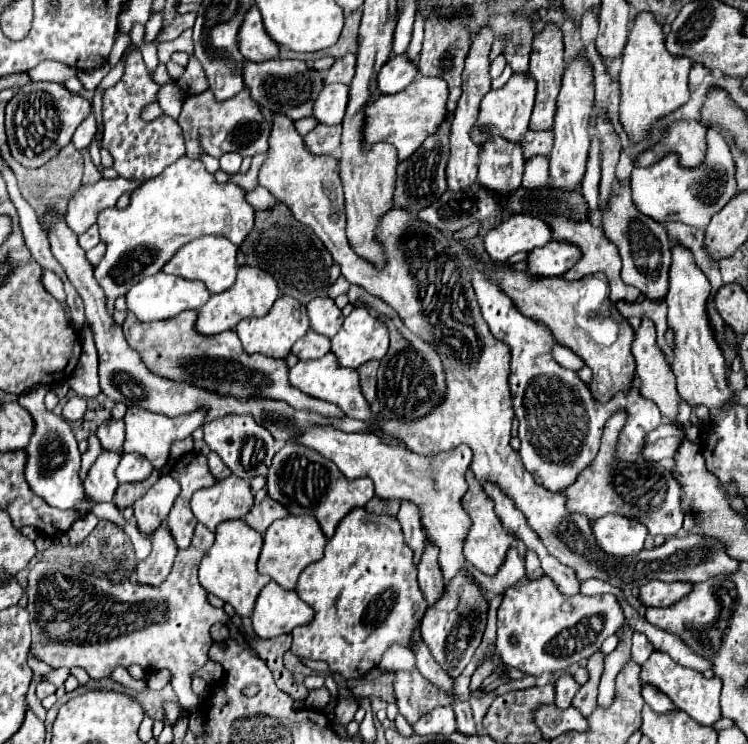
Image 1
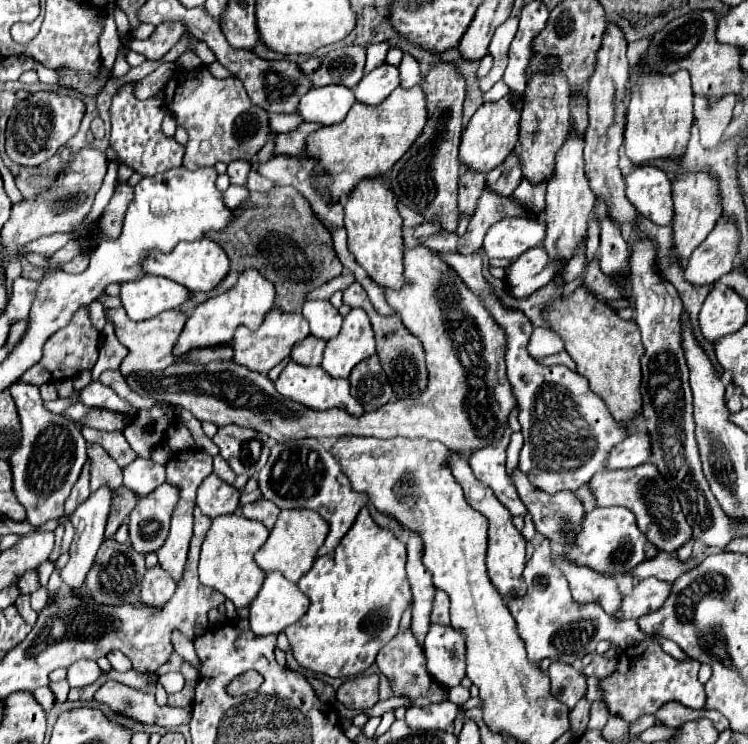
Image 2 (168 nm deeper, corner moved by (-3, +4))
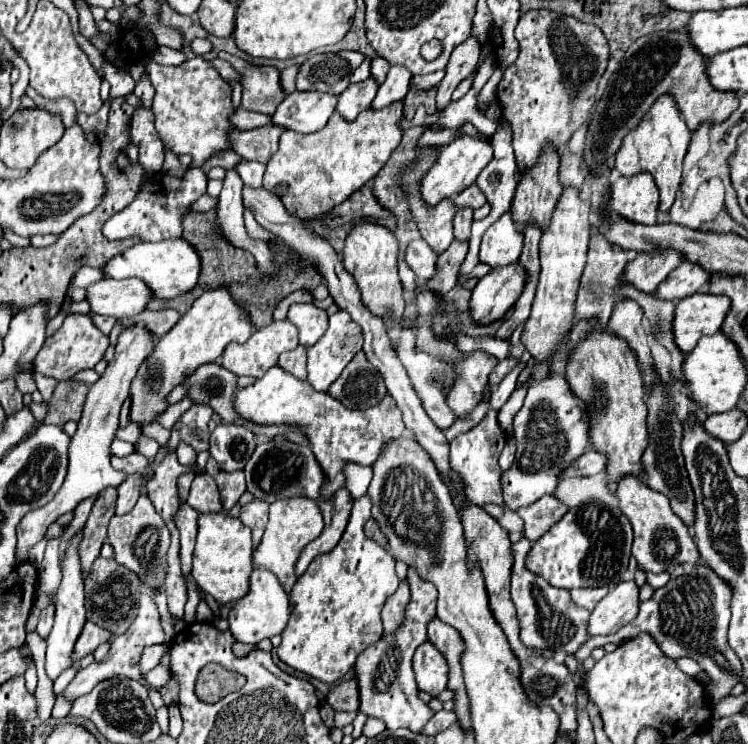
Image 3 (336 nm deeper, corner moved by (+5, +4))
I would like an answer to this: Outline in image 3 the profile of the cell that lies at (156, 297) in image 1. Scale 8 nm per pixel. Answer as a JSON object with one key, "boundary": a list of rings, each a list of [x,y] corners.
{"boundary":[[[102,279],[86,287],[90,315],[110,315],[116,319],[128,319],[144,311],[144,305],[150,299],[152,293],[148,293],[148,287],[140,279]]]}

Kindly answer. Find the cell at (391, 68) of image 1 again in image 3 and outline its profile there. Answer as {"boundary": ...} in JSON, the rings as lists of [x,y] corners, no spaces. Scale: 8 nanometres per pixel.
{"boundary":[[[372,77],[362,83],[352,83],[342,95],[338,95],[336,111],[342,115],[342,119],[354,121],[358,113],[370,107],[376,91],[378,91],[378,85],[376,81],[372,81]]]}

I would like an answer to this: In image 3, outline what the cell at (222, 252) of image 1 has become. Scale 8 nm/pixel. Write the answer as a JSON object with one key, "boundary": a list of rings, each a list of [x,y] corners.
{"boundary":[[[166,239],[158,243],[136,243],[134,247],[126,249],[124,253],[104,263],[102,273],[104,277],[112,279],[138,277],[148,285],[148,289],[156,299],[174,299],[182,293],[188,293],[196,285],[200,273],[200,261],[196,257],[196,251],[184,239]]]}

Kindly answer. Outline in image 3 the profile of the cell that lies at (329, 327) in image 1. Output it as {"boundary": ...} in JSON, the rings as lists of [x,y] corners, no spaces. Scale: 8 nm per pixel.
{"boundary":[[[312,303],[292,305],[288,311],[288,321],[294,323],[300,331],[300,345],[312,347],[328,327],[328,315],[324,309],[318,309]]]}

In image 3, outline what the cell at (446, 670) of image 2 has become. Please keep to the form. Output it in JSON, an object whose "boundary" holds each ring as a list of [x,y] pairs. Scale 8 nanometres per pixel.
{"boundary":[[[430,641],[420,645],[420,649],[416,649],[414,653],[414,675],[418,689],[430,693],[432,697],[446,689],[446,661],[444,657],[440,657],[440,651]]]}

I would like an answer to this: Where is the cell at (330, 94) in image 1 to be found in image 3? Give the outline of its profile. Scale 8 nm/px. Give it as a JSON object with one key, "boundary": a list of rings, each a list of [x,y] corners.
{"boundary":[[[300,93],[288,95],[272,115],[272,125],[298,133],[320,131],[336,111],[336,97],[330,93]]]}

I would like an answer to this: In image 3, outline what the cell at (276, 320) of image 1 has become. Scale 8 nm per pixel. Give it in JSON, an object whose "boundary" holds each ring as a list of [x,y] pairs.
{"boundary":[[[274,321],[268,327],[256,329],[244,345],[228,345],[224,351],[224,367],[234,375],[248,375],[260,379],[270,367],[278,363],[282,351],[298,347],[296,325],[286,321]]]}

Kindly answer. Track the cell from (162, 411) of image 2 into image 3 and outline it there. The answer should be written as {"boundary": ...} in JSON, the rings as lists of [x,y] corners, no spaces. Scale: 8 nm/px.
{"boundary":[[[120,439],[112,441],[112,447],[110,447],[110,455],[112,455],[112,457],[126,457],[126,455],[130,455],[132,451],[134,451],[134,445],[132,445],[132,443],[124,443],[124,441],[120,441]]]}

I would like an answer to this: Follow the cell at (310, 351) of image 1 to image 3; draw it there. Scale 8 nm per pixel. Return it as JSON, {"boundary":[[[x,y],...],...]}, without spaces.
{"boundary":[[[298,345],[294,351],[282,353],[278,365],[280,365],[284,371],[292,373],[294,377],[306,379],[306,347]]]}

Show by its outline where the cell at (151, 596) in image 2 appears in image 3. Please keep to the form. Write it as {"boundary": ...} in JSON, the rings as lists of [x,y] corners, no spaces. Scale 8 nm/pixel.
{"boundary":[[[142,595],[140,597],[140,607],[138,607],[138,617],[136,621],[128,627],[128,633],[116,637],[112,641],[112,647],[108,651],[108,655],[102,659],[102,661],[92,661],[86,669],[78,669],[76,677],[72,679],[72,683],[62,691],[64,699],[68,701],[74,701],[78,699],[80,695],[84,693],[90,693],[92,687],[96,687],[96,683],[108,679],[108,677],[130,677],[130,679],[136,679],[138,683],[144,685],[142,677],[140,677],[140,655],[146,647],[150,645],[158,645],[158,643],[164,643],[164,631],[160,627],[160,615],[158,615],[158,607],[154,603],[154,597],[152,595]]]}

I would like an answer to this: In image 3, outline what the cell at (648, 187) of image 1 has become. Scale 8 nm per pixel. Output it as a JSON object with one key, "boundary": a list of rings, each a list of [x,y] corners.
{"boundary":[[[640,173],[636,177],[616,177],[610,183],[604,211],[632,223],[656,225],[656,205],[656,183],[652,181],[652,175]]]}

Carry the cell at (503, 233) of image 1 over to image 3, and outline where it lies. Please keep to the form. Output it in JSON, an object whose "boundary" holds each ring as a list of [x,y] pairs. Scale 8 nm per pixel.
{"boundary":[[[504,213],[488,231],[482,235],[480,243],[480,261],[494,267],[504,267],[518,263],[522,253],[522,233],[516,233],[516,225],[512,225],[510,213]]]}

